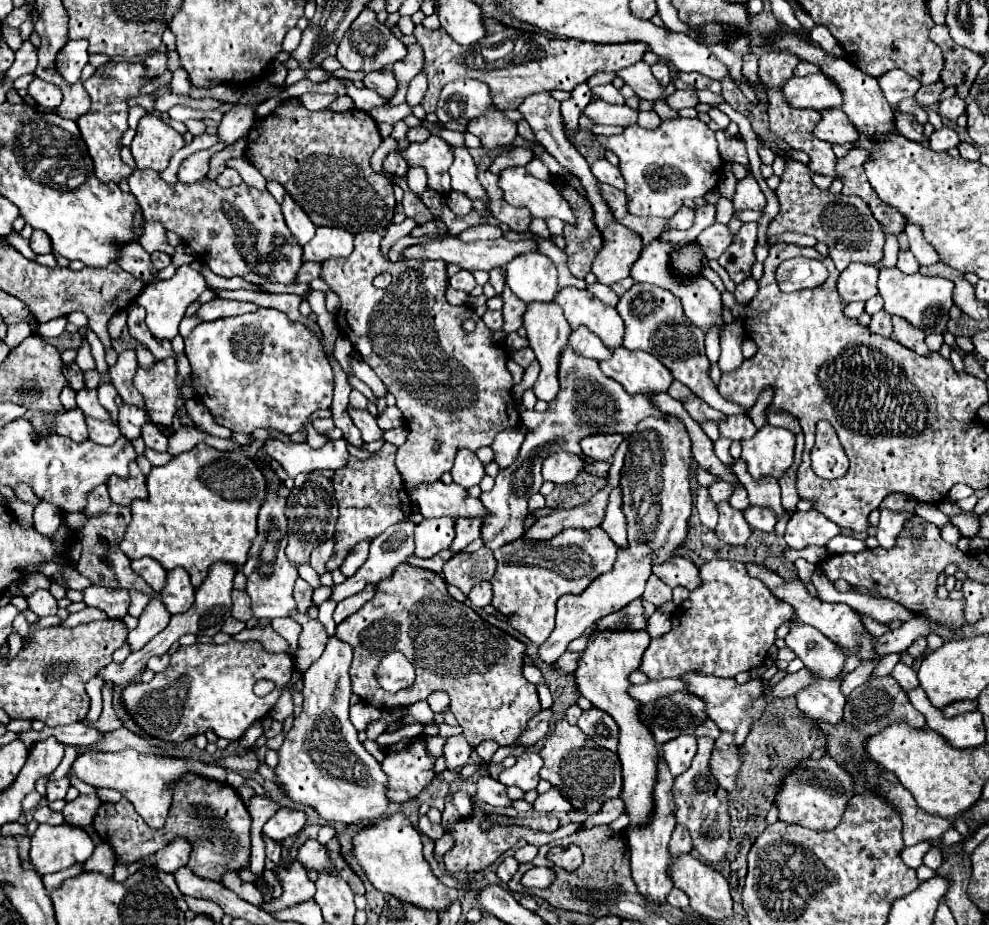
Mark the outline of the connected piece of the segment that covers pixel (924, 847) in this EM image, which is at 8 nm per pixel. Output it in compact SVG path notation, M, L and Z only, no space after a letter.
M922 840L920 844L906 846L900 856L902 856L904 864L908 864L910 868L918 868L922 864L922 856L928 852L928 848L930 848L930 842L928 840Z

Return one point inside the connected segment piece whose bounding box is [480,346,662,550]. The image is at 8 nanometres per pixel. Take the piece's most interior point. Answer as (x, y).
(589, 403)

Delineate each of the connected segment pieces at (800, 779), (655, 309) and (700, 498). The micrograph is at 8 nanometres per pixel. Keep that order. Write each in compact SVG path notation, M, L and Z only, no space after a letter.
M828 754L822 756L820 760L804 760L796 772L786 776L784 786L776 794L776 804L780 808L780 820L792 822L792 824L802 824L812 830L830 830L834 828L842 812L848 804L848 800L854 796L852 790L852 778L848 772L844 772Z
M634 284L618 302L616 306L618 314L624 320L626 334L624 334L624 348L628 350L644 350L656 356L676 380L690 386L692 392L708 402L712 408L724 412L724 414L742 414L746 412L734 402L724 400L712 380L708 378L710 362L704 352L704 332L696 328L682 312L680 298L672 296L672 292L664 288L656 288L652 284Z
M698 488L696 492L696 504L698 504L698 514L700 514L700 522L706 528L716 528L718 524L718 512L716 512L716 504L710 500L708 496L708 488Z

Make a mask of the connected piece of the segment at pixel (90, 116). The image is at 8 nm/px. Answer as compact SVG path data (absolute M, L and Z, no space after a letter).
M106 62L96 68L96 74L84 82L88 96L92 98L90 110L76 120L82 140L88 146L88 152L94 160L94 174L104 182L120 182L128 178L132 168L128 168L120 158L120 140L122 134L128 130L128 98L140 96L140 88L156 78L146 76L146 66L142 62Z

